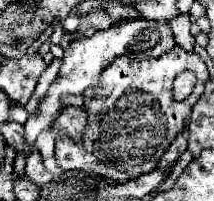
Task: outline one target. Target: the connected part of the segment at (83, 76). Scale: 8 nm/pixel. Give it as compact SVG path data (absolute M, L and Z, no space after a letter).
M136 19L136 21L120 21L118 25L112 25L106 31L96 31L92 37L78 37L74 39L66 49L62 57L60 71L54 79L54 83L48 89L46 99L42 101L40 109L42 113L36 117L30 117L26 127L26 145L34 145L40 131L48 129L54 123L54 115L60 109L60 95L82 95L84 89L94 87L98 83L98 75L108 67L116 57L130 55L132 59L148 59L148 57L160 57L166 51L174 47L174 35L168 23L152 23L148 19Z

